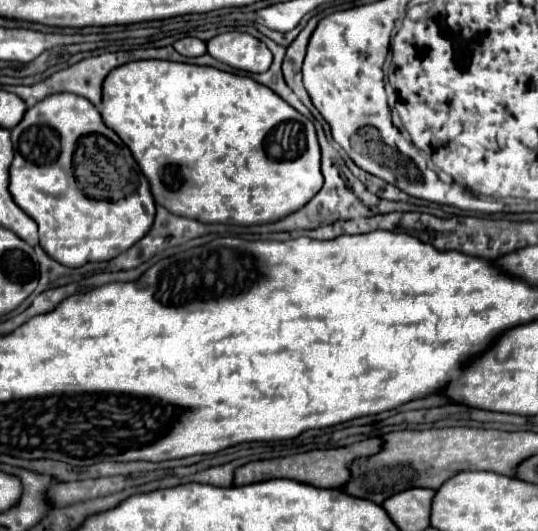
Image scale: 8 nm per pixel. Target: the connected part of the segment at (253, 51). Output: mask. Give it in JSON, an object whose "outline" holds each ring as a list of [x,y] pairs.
{"outline":[[[224,33],[208,41],[208,53],[236,69],[250,73],[268,71],[272,63],[270,49],[248,33]]]}

